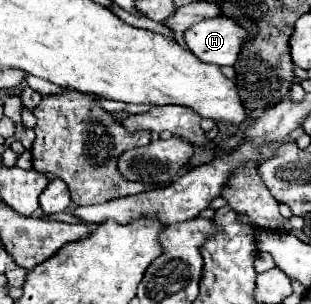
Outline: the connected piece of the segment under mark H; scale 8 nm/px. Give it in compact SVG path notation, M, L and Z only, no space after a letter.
M228 16L194 24L184 34L192 54L196 54L202 62L216 66L234 66L242 44L250 44L252 38L254 34L250 30L242 28L238 20L230 20Z

